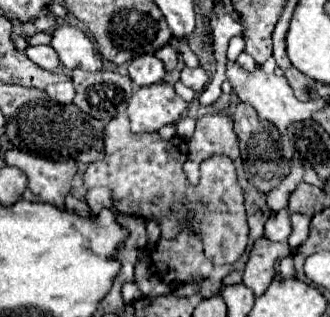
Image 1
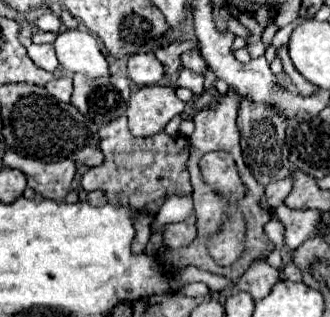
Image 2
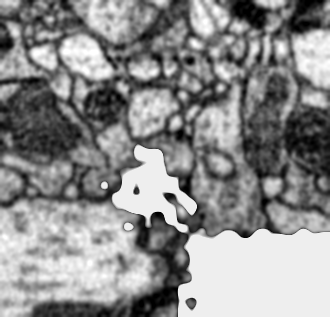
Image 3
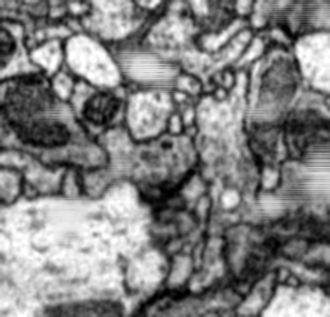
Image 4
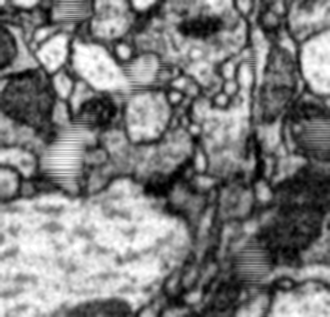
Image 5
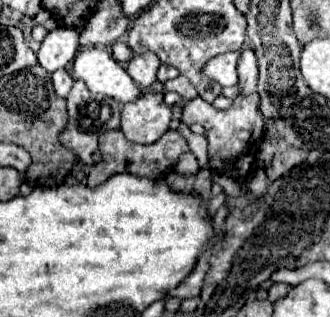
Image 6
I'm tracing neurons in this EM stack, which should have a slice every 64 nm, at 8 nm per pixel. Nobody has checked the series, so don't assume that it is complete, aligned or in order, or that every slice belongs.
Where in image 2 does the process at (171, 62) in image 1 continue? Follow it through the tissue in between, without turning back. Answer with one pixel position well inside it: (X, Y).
(170, 56)

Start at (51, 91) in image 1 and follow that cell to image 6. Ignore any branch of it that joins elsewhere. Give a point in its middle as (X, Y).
(63, 83)

